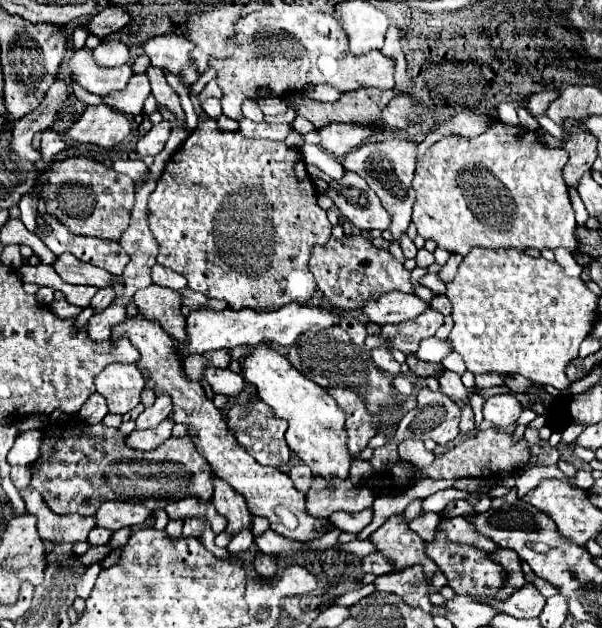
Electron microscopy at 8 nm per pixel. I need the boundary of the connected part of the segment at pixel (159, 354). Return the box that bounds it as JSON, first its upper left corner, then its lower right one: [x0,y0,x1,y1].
[111,316,327,542]

